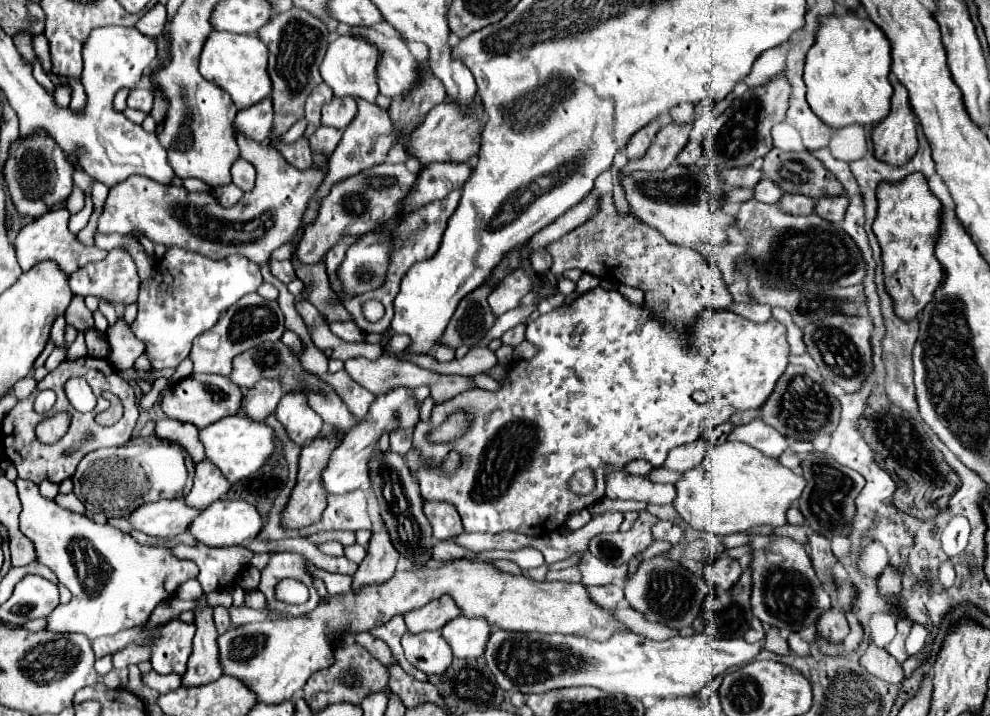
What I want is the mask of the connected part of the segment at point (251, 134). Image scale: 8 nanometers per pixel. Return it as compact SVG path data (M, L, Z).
M264 98L262 102L238 110L238 116L234 120L234 130L246 134L248 138L268 144L272 136L272 120L274 120L274 110L272 110L272 98Z

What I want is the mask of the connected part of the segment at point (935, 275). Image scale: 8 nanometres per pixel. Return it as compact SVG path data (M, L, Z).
M910 174L894 186L878 186L878 214L872 224L882 248L884 286L894 302L894 314L904 322L914 320L934 298L938 282L942 282L942 266L934 256L934 244L940 230L942 202L926 190L922 174Z

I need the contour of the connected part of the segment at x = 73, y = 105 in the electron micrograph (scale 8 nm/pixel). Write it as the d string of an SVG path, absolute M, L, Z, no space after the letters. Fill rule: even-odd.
M67 77L72 88L72 97L69 107L76 112L81 112L86 105L86 94L84 87L79 80Z

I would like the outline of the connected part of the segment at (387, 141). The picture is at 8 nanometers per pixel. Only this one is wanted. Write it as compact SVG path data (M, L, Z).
M356 98L358 102L358 114L354 118L354 122L350 122L350 126L344 130L344 138L340 140L338 148L334 150L334 154L330 156L330 170L326 180L322 182L322 186L318 188L318 192L314 194L314 198L310 200L310 206L306 210L306 218L304 224L314 222L316 218L316 210L318 210L318 198L324 198L332 186L332 182L340 182L342 178L354 176L374 164L382 164L386 162L386 154L388 150L394 146L394 138L398 138L398 130L394 130L394 124L390 122L390 116L386 110L382 110L380 106L366 102L362 98Z

